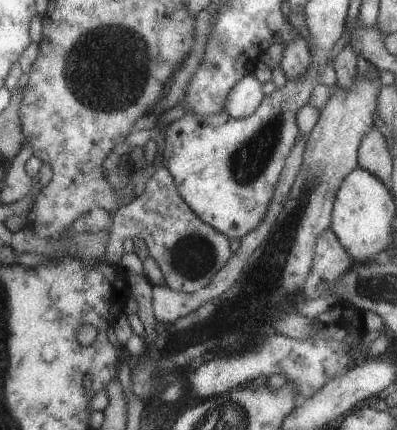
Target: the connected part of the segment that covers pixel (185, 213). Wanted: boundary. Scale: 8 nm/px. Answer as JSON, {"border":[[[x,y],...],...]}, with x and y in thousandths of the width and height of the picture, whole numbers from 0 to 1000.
{"border":[[[390,386],[385,402],[370,421],[360,444],[350,456],[340,458],[327,472],[297,484],[280,502],[275,556],[264,565],[264,593],[259,607],[275,612],[280,621],[300,616],[307,593],[305,560],[317,551],[350,551],[365,563],[370,581],[375,581],[373,598],[385,600],[406,637],[416,665],[433,677],[476,684],[521,665],[531,653],[531,644],[544,640],[547,628],[567,614],[567,607],[582,593],[582,560],[539,537],[526,523],[509,519],[461,470],[461,463],[446,449],[446,435],[436,426],[431,407],[421,400],[413,386]]]}

